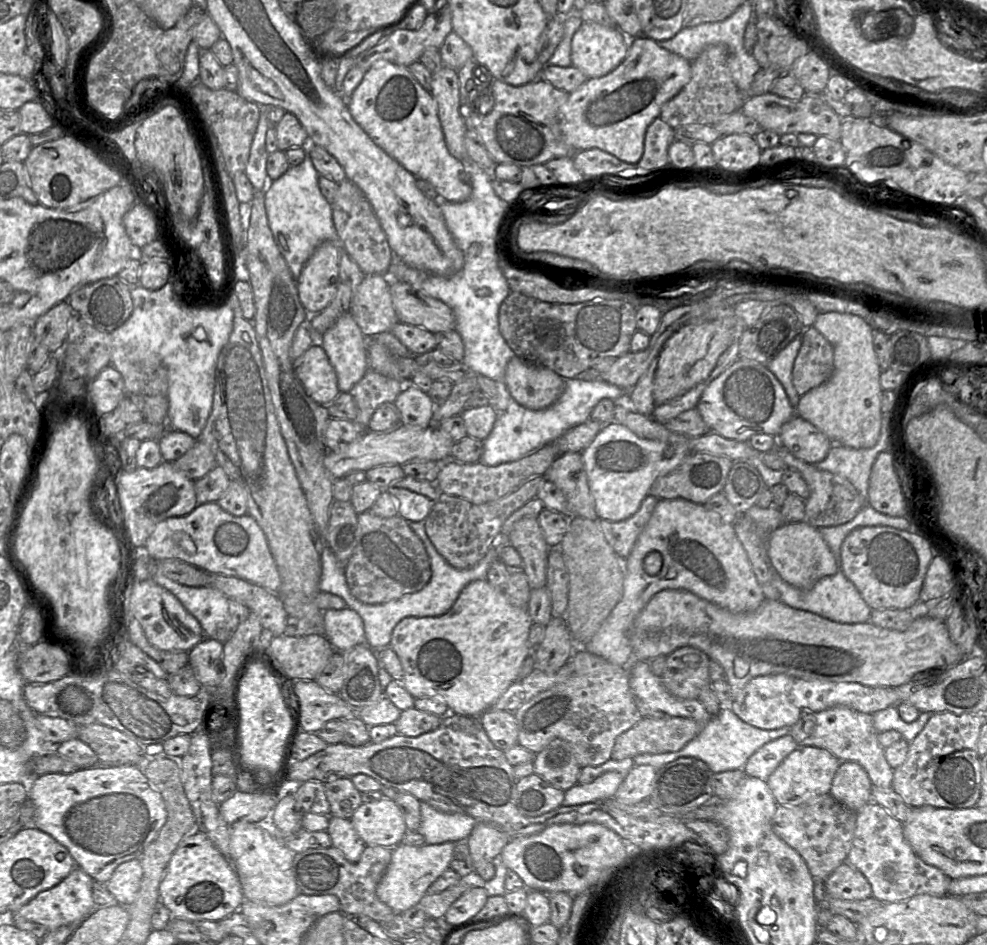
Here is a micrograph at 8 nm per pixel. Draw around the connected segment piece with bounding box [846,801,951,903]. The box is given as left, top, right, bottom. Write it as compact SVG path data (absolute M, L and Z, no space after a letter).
M874 801L868 802L856 813L856 828L846 861L867 879L872 897L885 903L892 903L922 894L932 896L947 894L951 879L917 856L906 841L903 824L899 820Z

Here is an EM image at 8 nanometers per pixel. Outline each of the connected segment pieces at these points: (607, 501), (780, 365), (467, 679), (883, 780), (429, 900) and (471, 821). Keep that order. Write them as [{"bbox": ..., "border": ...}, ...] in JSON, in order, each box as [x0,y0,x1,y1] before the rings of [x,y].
[{"bbox":[581,421,701,521],"border":[[[614,421],[611,424],[605,426],[599,434],[596,436],[594,441],[581,453],[582,459],[585,467],[585,471],[587,474],[588,484],[591,491],[591,494],[595,500],[595,510],[597,513],[597,516],[599,519],[605,519],[608,521],[622,521],[629,517],[631,517],[633,514],[635,514],[643,499],[649,494],[649,490],[654,483],[654,481],[674,469],[676,469],[678,466],[682,464],[682,462],[691,454],[694,453],[701,453],[701,452],[691,452],[687,445],[672,445],[666,442],[656,441],[656,440],[650,440],[650,439],[644,439],[638,437],[636,434],[634,434],[632,431],[630,431],[625,425],[623,425],[621,422]]]},{"bbox":[767,333,803,414],"border":[[[800,333],[767,364],[767,368],[783,385],[789,401],[795,409],[795,414],[801,396],[793,385],[792,372],[795,359],[802,345],[802,340],[803,333]]]},{"bbox":[390,580,533,717],"border":[[[475,580],[466,585],[450,610],[441,616],[428,617],[405,617],[393,629],[390,647],[397,654],[403,668],[402,685],[415,699],[417,698],[440,698],[449,707],[449,713],[468,717],[480,717],[486,710],[491,708],[497,699],[518,679],[523,661],[529,654],[528,636],[533,622],[527,607],[513,605],[504,590],[491,585],[488,580]]]},{"bbox":[789,706,893,787],"border":[[[834,706],[819,712],[805,713],[791,726],[789,732],[799,746],[814,746],[830,751],[840,761],[854,761],[868,774],[873,787],[892,787],[893,769],[885,759],[873,725],[873,715],[847,706]]]},{"bbox":[418,870,476,918],"border":[[[473,870],[471,874],[461,878],[457,885],[436,894],[426,894],[418,906],[431,918],[443,917],[449,907],[474,885],[476,885],[476,872]]]},{"bbox":[418,802,478,844],"border":[[[420,802],[421,823],[418,833],[424,836],[426,844],[467,841],[478,821],[472,816],[460,813],[444,813],[426,802]]]}]

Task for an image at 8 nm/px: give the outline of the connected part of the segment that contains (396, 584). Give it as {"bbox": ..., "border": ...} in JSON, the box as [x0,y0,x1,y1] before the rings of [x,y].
{"bbox":[345,511,431,604],"border":[[[366,511],[358,515],[357,544],[345,576],[354,597],[366,604],[382,604],[421,590],[431,578],[430,559],[406,519],[399,514],[383,518]]]}

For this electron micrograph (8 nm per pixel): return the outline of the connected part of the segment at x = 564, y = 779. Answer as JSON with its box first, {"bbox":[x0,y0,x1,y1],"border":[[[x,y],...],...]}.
{"bbox":[533,739,581,791],"border":[[[554,739],[533,760],[534,774],[552,786],[567,791],[578,784],[581,770],[572,746],[563,739]]]}

